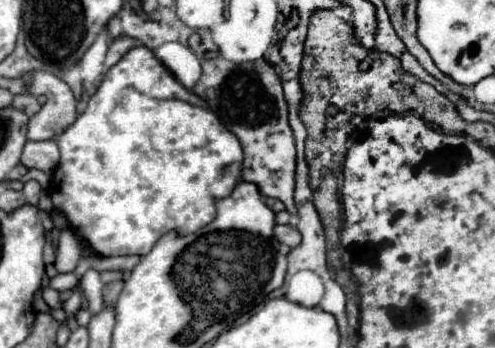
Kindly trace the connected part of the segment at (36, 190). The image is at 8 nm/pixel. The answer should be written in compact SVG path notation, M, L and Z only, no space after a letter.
M27 181L23 185L23 195L25 195L25 201L27 205L37 205L39 203L39 195L41 195L41 185L37 181Z

